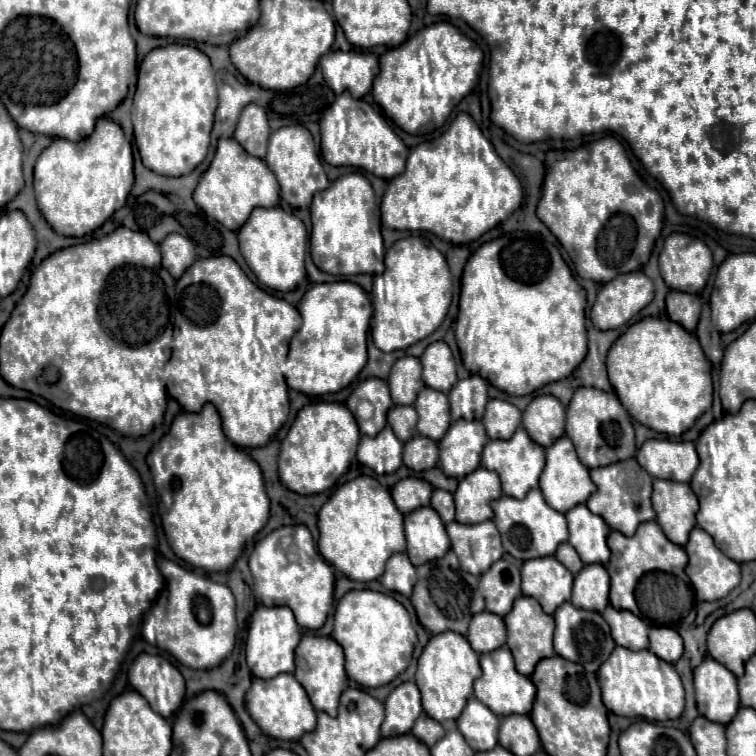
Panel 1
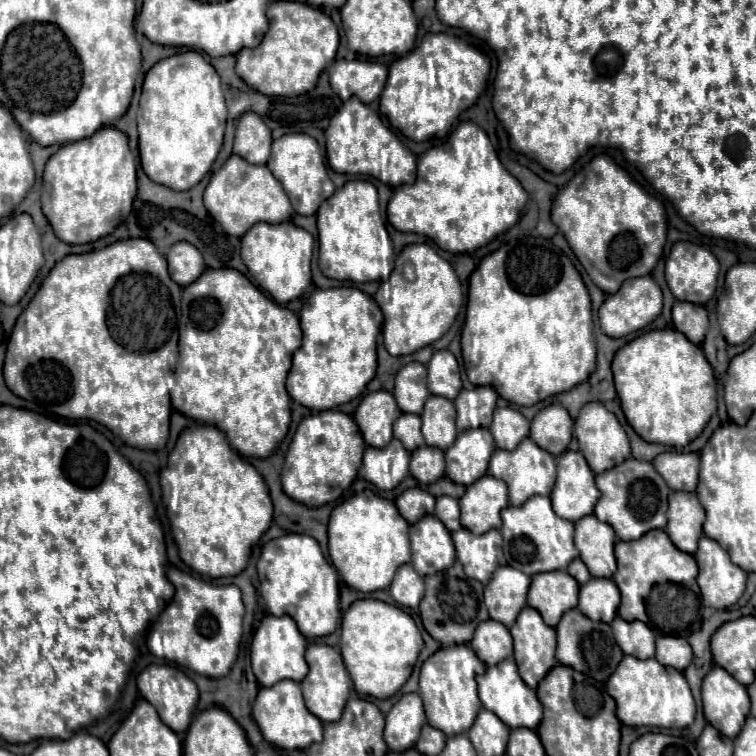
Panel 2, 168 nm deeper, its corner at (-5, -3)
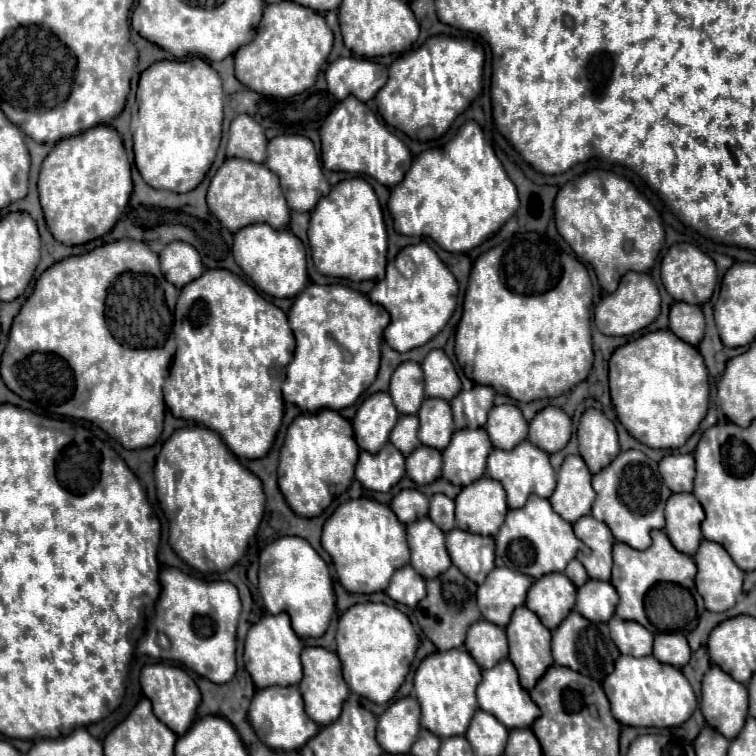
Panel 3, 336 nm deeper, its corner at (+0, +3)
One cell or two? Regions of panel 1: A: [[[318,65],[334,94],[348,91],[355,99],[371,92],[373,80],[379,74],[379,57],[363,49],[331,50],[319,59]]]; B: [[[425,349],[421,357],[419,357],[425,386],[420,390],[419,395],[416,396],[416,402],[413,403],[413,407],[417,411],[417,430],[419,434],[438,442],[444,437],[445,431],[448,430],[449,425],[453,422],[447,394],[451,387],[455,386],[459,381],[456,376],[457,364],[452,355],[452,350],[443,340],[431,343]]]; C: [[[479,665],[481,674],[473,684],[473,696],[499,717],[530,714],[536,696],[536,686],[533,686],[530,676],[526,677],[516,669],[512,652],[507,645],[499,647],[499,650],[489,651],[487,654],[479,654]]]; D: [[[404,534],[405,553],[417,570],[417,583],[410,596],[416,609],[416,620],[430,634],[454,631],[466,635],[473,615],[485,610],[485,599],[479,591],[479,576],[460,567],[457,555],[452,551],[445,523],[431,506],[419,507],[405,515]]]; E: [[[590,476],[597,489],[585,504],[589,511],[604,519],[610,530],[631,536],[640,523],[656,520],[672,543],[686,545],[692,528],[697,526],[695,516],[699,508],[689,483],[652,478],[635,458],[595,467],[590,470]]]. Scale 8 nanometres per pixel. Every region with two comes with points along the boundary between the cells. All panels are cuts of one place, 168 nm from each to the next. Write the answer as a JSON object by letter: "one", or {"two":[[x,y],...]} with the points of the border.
{"A":"one","B":{"two":[[425,386],[431,386],[447,393]]},"C":"one","D":{"two":[[450,548],[438,558],[415,566]]},"E":{"two":[[653,478],[650,502],[655,513],[655,519]]}}

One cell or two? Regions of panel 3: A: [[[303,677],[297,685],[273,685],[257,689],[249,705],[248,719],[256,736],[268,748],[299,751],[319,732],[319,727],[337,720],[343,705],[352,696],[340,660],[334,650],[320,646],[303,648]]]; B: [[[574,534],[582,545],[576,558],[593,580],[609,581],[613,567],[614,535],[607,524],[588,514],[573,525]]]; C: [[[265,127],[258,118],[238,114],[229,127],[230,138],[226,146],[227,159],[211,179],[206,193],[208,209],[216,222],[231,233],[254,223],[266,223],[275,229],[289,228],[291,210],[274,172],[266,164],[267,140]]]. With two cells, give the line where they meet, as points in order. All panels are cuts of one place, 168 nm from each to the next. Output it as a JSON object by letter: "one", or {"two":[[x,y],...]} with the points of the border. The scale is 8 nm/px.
{"A":{"two":[[297,685],[304,710],[319,726]]},"B":"one","C":{"two":[[227,158],[235,156],[262,163]]}}

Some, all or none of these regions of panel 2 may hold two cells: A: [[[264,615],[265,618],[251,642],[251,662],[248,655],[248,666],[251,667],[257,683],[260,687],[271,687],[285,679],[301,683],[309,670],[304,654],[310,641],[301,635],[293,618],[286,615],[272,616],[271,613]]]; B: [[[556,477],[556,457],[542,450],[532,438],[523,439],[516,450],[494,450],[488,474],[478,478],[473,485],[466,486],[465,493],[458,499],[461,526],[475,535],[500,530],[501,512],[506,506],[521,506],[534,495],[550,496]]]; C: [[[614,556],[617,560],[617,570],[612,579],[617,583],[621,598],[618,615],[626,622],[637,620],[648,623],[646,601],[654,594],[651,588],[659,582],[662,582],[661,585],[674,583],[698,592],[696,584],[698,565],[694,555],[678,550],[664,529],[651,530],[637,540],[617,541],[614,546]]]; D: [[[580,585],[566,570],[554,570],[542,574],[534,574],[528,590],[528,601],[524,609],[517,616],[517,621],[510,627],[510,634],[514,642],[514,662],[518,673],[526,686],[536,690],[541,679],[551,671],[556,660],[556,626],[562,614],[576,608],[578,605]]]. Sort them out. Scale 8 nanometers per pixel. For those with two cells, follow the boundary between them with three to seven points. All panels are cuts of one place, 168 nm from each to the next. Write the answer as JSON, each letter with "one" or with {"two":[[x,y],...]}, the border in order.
{"A":"one","B":{"two":[[488,473],[500,479],[507,486],[507,497],[510,504]]},"C":"one","D":{"two":[[526,605],[530,605],[554,628]]}}

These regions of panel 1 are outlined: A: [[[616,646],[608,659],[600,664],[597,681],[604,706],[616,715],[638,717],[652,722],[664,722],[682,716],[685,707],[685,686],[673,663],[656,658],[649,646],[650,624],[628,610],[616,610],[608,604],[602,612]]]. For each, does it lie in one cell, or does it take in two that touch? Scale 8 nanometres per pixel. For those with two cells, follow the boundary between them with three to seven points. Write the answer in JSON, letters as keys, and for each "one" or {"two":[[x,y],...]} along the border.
{"A":{"two":[[617,646],[625,646],[633,650],[646,648]]}}

